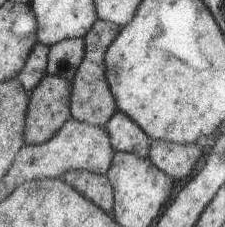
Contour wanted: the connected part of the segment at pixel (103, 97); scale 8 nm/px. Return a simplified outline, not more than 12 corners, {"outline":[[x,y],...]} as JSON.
{"outline":[[97,18],[71,80],[73,119],[105,127],[116,113],[104,59],[120,28]]}

